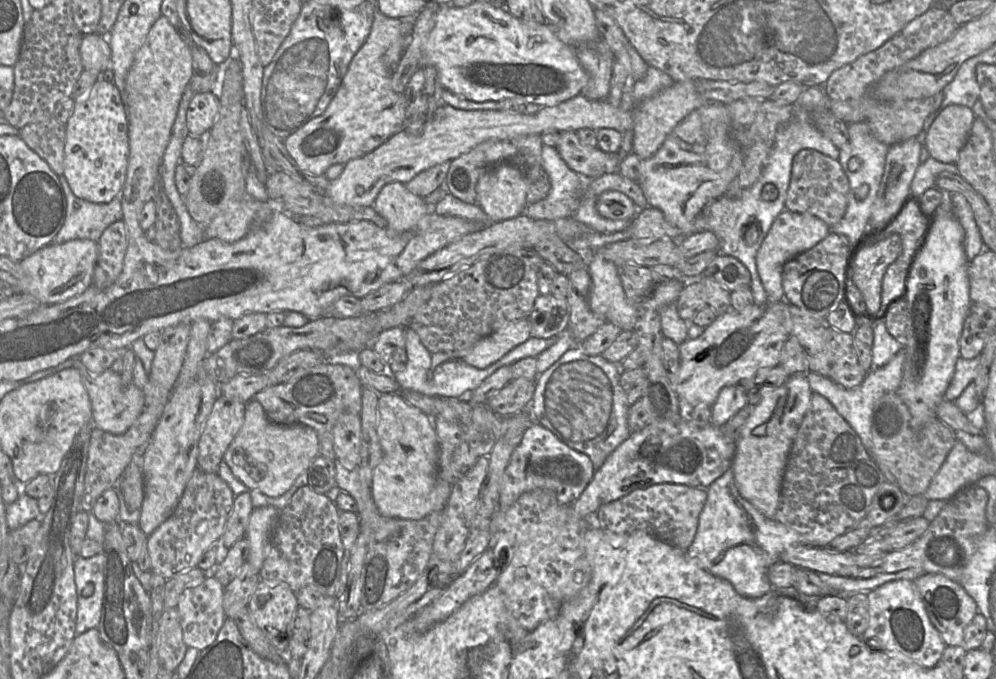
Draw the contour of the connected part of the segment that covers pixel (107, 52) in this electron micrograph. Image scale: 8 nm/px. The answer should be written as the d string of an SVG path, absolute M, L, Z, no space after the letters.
M96 33L85 35L80 45L84 70L103 72L110 67L111 48L106 37Z

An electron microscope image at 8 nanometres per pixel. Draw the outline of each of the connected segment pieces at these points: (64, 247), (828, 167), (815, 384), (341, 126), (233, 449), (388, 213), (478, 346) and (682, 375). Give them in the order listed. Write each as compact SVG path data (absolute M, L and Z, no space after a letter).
M75 239L62 244L51 243L20 261L23 270L20 285L7 293L31 294L42 304L64 302L92 285L97 259L98 245L95 241Z
M802 149L793 158L785 209L813 215L834 227L843 217L849 191L848 178L838 160L814 149Z
M902 348L886 365L873 367L873 369L866 374L863 382L853 388L845 388L830 378L815 372L806 373L812 391L821 394L832 403L838 413L855 430L872 459L875 459L871 434L875 409L884 395L898 391L903 376L904 364L905 351L904 348Z
M375 5L375 13L368 37L349 64L339 88L326 110L308 121L284 139L286 149L300 170L314 176L323 176L334 164L345 164L351 159L368 154L403 129L406 97L394 90L392 73L385 66L385 55L400 34L400 19L383 15Z
M251 400L245 405L244 422L227 448L223 460L249 489L256 489L269 497L279 497L292 488L295 481L306 473L320 455L316 432L305 425L273 423L262 405Z
M400 182L383 186L372 207L387 221L385 229L391 235L415 229L419 220L432 209Z
M527 318L505 322L492 334L478 341L461 360L475 368L484 369L530 337L531 323Z
M786 301L764 306L753 304L740 312L731 310L718 315L699 337L679 345L680 369L674 387L679 399L687 400L692 406L699 403L711 406L725 386L741 386L745 391L750 390L759 369L780 364L783 345L791 333L792 323Z

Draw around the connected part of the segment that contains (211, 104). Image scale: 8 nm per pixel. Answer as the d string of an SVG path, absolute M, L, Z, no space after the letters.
M212 91L193 94L186 112L186 124L190 136L199 137L213 127L219 106L219 97Z

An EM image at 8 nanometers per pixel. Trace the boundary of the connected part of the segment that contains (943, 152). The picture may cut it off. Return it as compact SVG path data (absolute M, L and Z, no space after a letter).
M951 104L941 108L925 136L925 146L930 156L945 163L956 164L975 118L971 107Z

